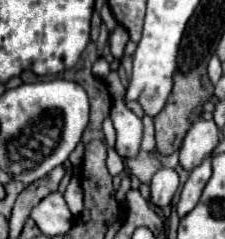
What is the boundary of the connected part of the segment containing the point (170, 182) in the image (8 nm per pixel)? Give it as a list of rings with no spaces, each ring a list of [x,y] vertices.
[[[162,168],[154,174],[150,182],[150,202],[158,208],[164,208],[170,204],[176,190],[178,190],[178,174],[172,168]]]

